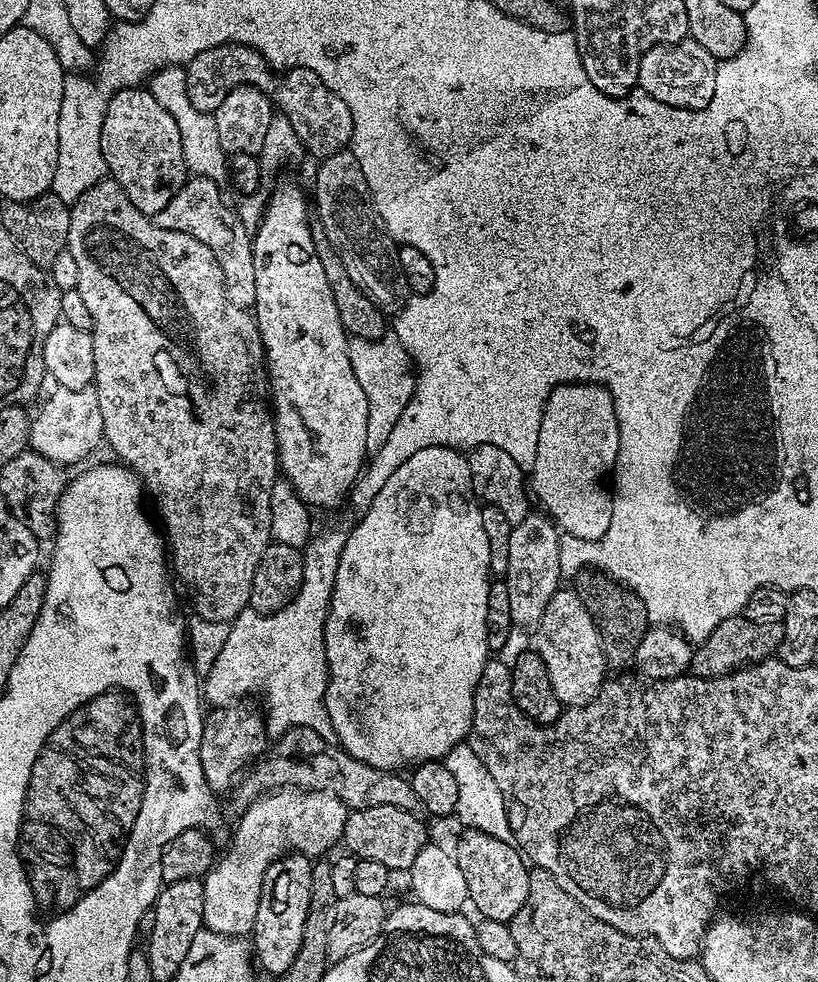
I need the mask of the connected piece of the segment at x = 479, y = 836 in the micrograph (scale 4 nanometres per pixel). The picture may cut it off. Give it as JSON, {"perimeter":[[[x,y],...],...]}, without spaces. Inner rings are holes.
{"perimeter":[[[465,827],[464,833],[456,840],[454,855],[458,862],[458,870],[462,870],[462,878],[466,878],[466,890],[471,907],[476,907],[479,914],[485,920],[503,920],[510,922],[518,910],[526,902],[526,894],[530,894],[530,868],[526,863],[519,847],[515,843],[496,838],[494,834],[488,834],[478,828]]]}

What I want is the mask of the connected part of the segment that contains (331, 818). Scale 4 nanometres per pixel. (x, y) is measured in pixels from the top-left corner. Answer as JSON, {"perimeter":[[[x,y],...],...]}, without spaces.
{"perimeter":[[[292,786],[287,790],[272,790],[267,794],[257,795],[260,797],[241,814],[228,853],[221,860],[219,857],[202,877],[204,881],[203,927],[223,936],[244,938],[245,935],[247,937],[258,918],[260,895],[264,889],[264,875],[268,867],[286,852],[302,852],[309,858],[320,858],[327,853],[324,852],[327,848],[341,843],[350,809],[344,805],[335,791],[312,791],[316,790],[305,790],[300,786]]]}

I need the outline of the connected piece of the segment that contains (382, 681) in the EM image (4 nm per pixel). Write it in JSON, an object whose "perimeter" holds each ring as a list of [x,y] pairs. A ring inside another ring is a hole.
{"perimeter":[[[430,446],[429,448],[418,450],[418,454],[414,454],[414,458],[406,458],[406,462],[402,462],[402,466],[398,466],[398,470],[394,470],[394,474],[390,474],[390,478],[386,478],[386,486],[382,486],[382,490],[378,490],[374,502],[370,502],[370,506],[363,509],[361,516],[364,517],[362,517],[352,529],[347,529],[344,537],[344,545],[342,546],[342,554],[338,558],[338,578],[334,578],[334,594],[330,598],[328,617],[326,618],[326,630],[324,631],[326,662],[328,663],[328,689],[326,690],[324,705],[326,706],[328,717],[332,723],[332,731],[335,739],[338,741],[340,747],[343,748],[352,759],[358,762],[366,762],[375,768],[381,768],[387,772],[394,772],[404,770],[404,767],[407,769],[409,766],[422,764],[426,760],[439,760],[447,756],[448,751],[451,750],[454,745],[465,743],[468,732],[472,729],[474,694],[476,693],[478,682],[482,678],[482,670],[488,665],[490,659],[488,643],[486,642],[486,598],[488,597],[488,585],[490,583],[490,538],[486,538],[486,529],[482,526],[481,507],[481,501],[478,499],[477,493],[472,487],[467,455],[465,455],[463,451],[455,448]]]}

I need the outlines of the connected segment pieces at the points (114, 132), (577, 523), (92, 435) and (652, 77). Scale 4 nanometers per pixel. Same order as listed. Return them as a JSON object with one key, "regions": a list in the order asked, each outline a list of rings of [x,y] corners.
{"regions":[[[[144,86],[112,93],[100,131],[100,149],[108,167],[107,175],[126,190],[126,198],[147,216],[152,217],[162,210],[162,206],[182,190],[190,176],[182,154],[182,134],[178,134],[178,125]]],[[[559,384],[544,403],[530,488],[545,508],[541,509],[567,535],[600,540],[606,534],[612,513],[609,480],[617,458],[618,418],[607,388],[602,384]]],[[[53,387],[48,397],[43,397],[44,405],[37,416],[31,417],[32,429],[28,435],[31,451],[42,454],[42,458],[50,458],[50,462],[61,466],[76,464],[84,460],[104,440],[102,426],[102,409],[98,407],[98,394],[95,387],[82,390]]],[[[685,38],[676,44],[656,44],[642,56],[637,87],[646,93],[656,94],[672,106],[704,106],[714,90],[717,66],[718,61],[697,40]]]]}

